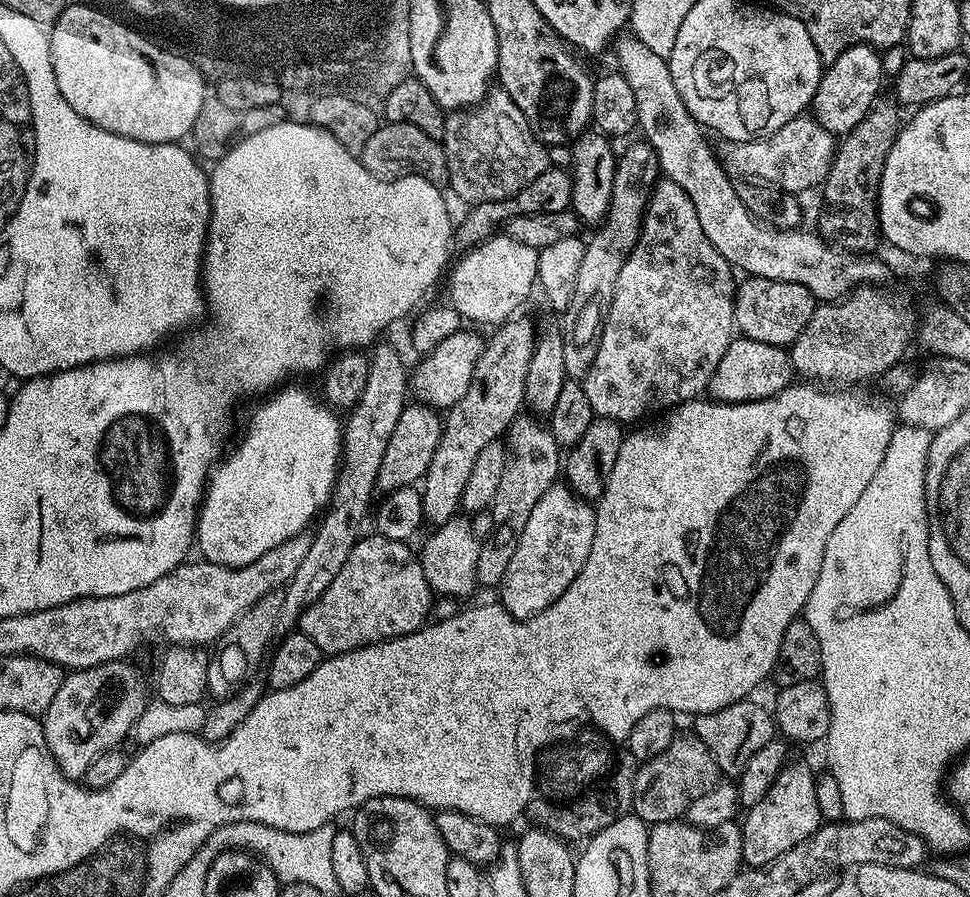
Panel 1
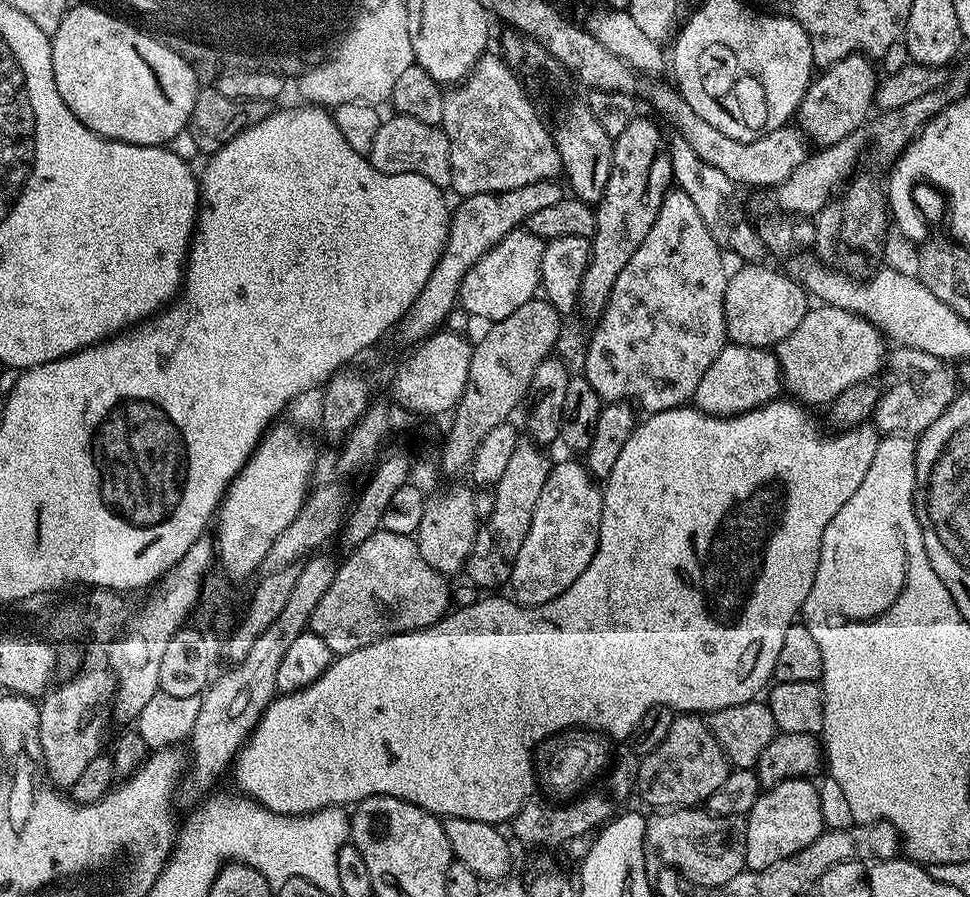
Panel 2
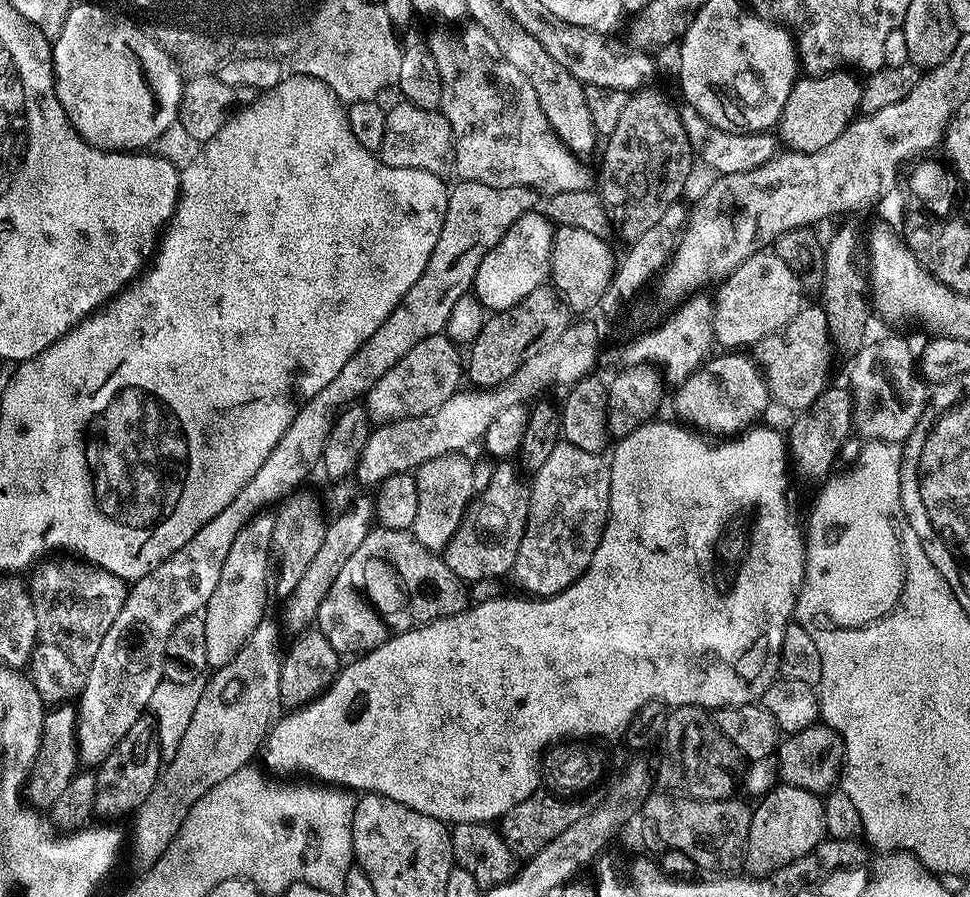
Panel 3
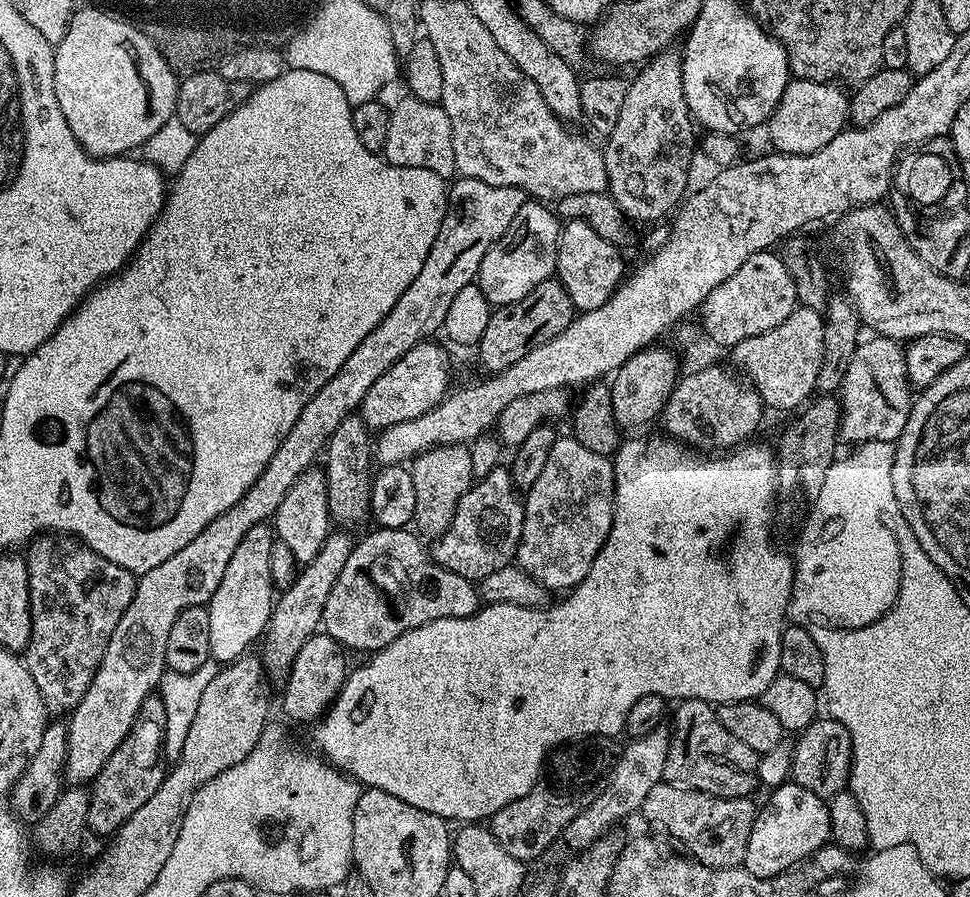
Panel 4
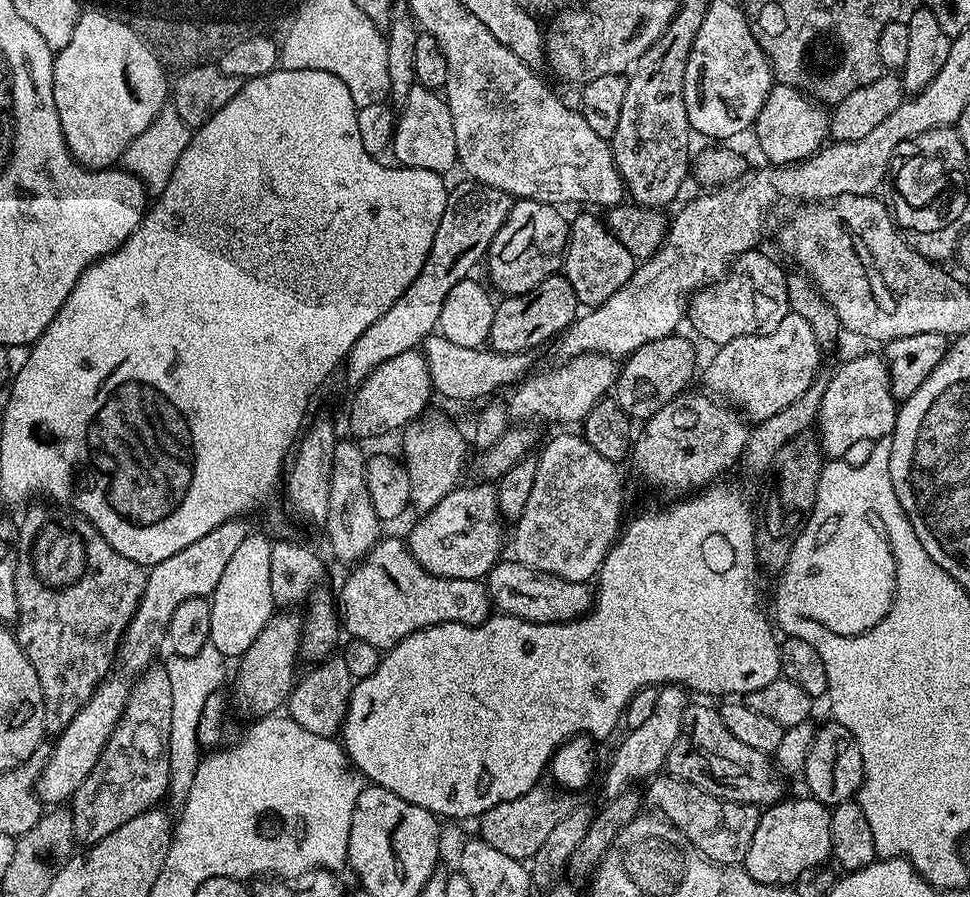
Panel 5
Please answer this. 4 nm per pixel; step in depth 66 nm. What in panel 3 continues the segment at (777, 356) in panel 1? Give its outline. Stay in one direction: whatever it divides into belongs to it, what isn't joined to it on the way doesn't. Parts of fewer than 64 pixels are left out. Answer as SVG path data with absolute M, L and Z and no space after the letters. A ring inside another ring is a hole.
M728 350L720 355L724 356L713 355L705 359L694 370L694 374L690 374L690 378L686 378L686 382L675 389L675 419L680 422L704 420L705 433L716 438L732 438L759 421L756 419L760 412L766 411L770 405L770 393L764 373L751 355L740 350Z

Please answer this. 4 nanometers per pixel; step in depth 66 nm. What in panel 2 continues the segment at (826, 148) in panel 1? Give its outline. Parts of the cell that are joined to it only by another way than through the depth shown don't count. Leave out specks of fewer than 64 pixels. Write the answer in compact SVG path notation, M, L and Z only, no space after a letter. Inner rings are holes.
M675 87L656 88L652 92L658 107L664 111L669 122L677 128L679 135L694 146L694 154L706 162L706 166L714 166L714 170L722 170L726 178L732 180L733 185L749 184L752 190L766 190L770 184L777 186L786 182L790 174L798 169L810 155L810 144L803 132L796 126L785 126L778 130L770 130L757 140L742 142L734 138L726 138L722 130L714 130L710 122L702 122L694 110L680 97L679 91Z

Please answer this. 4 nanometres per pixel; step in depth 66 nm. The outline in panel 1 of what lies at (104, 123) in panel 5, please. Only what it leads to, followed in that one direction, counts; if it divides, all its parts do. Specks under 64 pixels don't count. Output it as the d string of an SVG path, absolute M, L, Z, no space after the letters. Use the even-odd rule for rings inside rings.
M78 3L65 8L64 13L58 17L56 23L51 25L48 41L50 42L50 58L54 66L54 78L58 82L58 90L62 94L62 98L66 98L66 102L70 102L70 106L78 114L82 114L82 118L86 118L92 124L97 124L102 130L113 132L119 136L125 136L131 140L137 140L143 144L174 144L183 141L183 136L187 137L194 126L194 118L198 118L198 110L202 110L206 93L204 93L204 85L206 80L204 76L195 68L195 66L187 61L186 58L175 56L168 53L166 49L160 48L151 39L148 40L144 36L139 36L132 28L127 28L117 17L104 19L103 15L96 16L96 9Z

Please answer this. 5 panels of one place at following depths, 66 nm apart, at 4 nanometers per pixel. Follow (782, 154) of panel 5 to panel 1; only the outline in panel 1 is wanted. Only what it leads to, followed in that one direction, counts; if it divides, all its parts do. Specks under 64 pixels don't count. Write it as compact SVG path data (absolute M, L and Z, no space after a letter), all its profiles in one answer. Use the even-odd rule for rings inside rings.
M868 44L850 46L825 67L824 76L818 82L818 90L810 105L811 115L833 136L843 138L866 118L872 104L881 95L880 83L884 75L884 61L877 49Z

